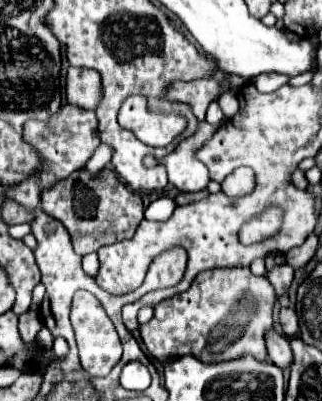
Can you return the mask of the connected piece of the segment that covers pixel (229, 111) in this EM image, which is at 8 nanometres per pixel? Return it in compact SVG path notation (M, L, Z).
M225 89L225 91L223 91L223 97L217 97L217 103L221 105L221 109L223 109L223 113L225 113L227 119L233 117L233 113L235 113L237 107L239 107L237 95L235 95L235 91L231 91L231 89Z

